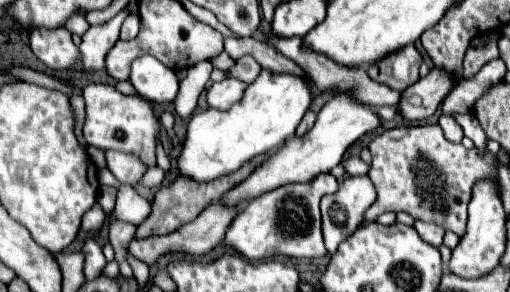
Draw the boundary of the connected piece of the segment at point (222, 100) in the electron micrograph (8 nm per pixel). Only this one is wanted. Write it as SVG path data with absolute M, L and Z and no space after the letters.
M225 79L225 81L213 83L213 87L207 93L207 101L217 109L227 109L227 105L237 103L245 95L247 87L249 83L239 79Z

